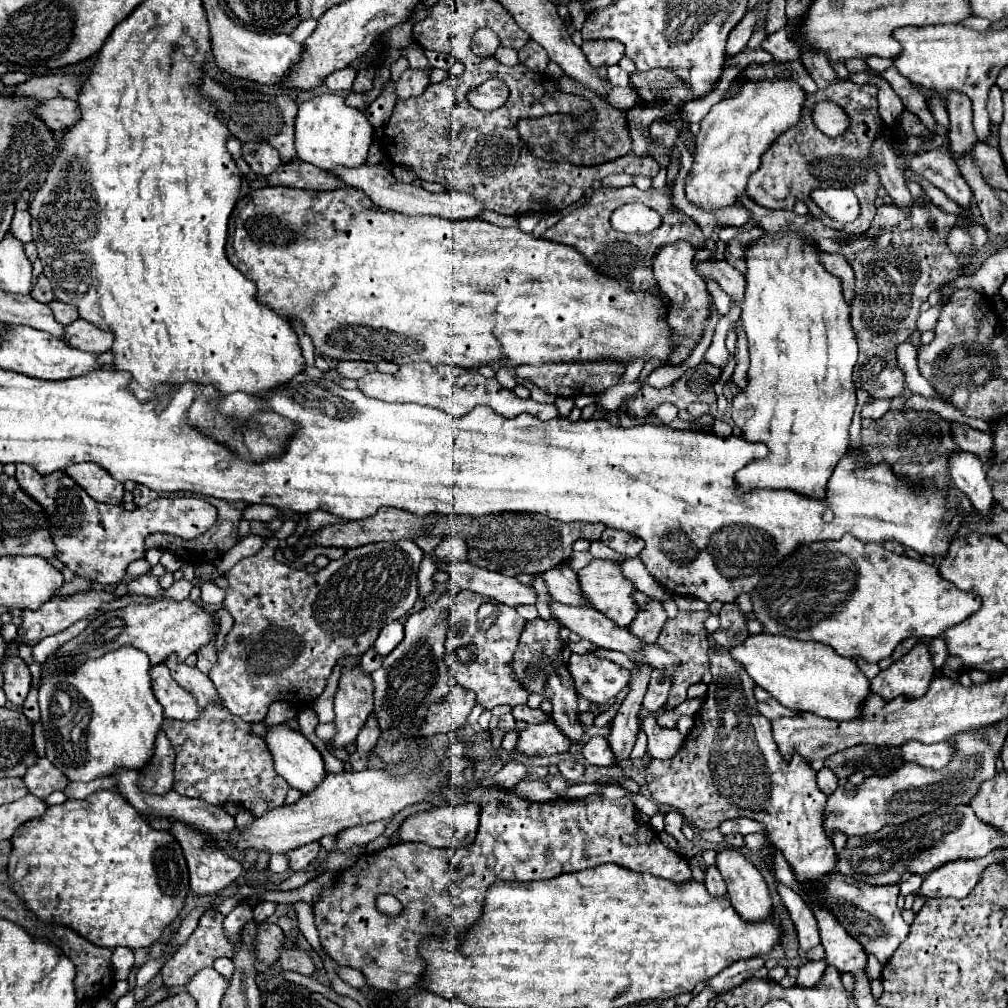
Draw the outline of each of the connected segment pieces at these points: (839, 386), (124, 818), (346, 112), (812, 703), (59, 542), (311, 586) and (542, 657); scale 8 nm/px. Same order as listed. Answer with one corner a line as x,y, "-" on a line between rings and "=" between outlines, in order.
765,233
761,239
753,241
747,249
747,291
745,291
745,305
741,311
741,323
747,331
747,339
749,339
749,355
751,355
751,367
747,373
747,387
741,389
733,401
731,401
731,419
733,423
741,429
741,437
749,443
765,443
769,447
769,455
765,459
753,459
749,465
745,465
741,471
737,471
735,475
735,483
737,483
737,493
747,493
753,489
789,489
795,493
801,493
805,497
811,499
823,499
825,497
825,485
835,469
835,465
847,455
847,447
849,447
849,427
851,427
851,419
855,413
855,383
853,383
853,367
857,363
857,341
855,341
855,333
851,329
851,321
849,321
849,305
843,297
841,291
841,281
837,281
837,277
833,277
819,261
817,261
817,247
809,245
803,237
793,237
789,233
=
97,791
97,793
93,793
85,799
79,799
79,801
77,799
67,799
63,805
47,807
45,815
19,825
13,839
11,839
11,843
13,843
13,851
11,851
7,871
11,880
11,889
15,891
15,895
19,895
25,901
27,909
33,911
41,921
69,927
69,929
73,929
75,933
79,933
81,937
85,937
87,941
91,941
93,945
99,945
99,947
139,949
139,947
153,945
163,935
163,929
167,925
171,925
171,921
181,913
185,897
189,893
189,873
187,873
185,857
181,853
181,845
177,845
175,837
169,831
157,831
157,829
149,827
149,823
139,815
139,811
123,795
113,793
113,791
=
325,93
299,105
295,123
295,151
301,161
313,163
315,167
321,167
325,171
335,169
339,165
359,167
365,163
371,143
373,125
359,109
347,107
343,103
343,97
335,93
=
759,633
749,635
741,645
729,649
729,653
759,687
793,711
811,711
833,721
851,721
861,713
861,701
869,695
869,679
857,663
837,657
829,645
=
17,465
17,475
15,479
19,481
19,487
37,501
43,511
47,513
47,525
49,525
49,535
55,543
55,557
69,567
75,575
89,577
91,581
97,581
101,585
115,585
125,577
127,565
135,559
145,557
145,537
149,533
171,533
171,535
183,535
185,539
199,537
205,533
215,521
217,521
217,509
207,503
205,499
195,499
195,497
175,497
175,499
155,499
145,507
137,507
133,511
127,511
123,505
105,505
93,501
71,477
65,477
63,471
51,473
49,477
39,477
35,469
29,469
29,465
=
401,540
349,549
345,557
331,561
317,575
289,569
275,559
273,549
261,549
259,553
241,559
225,575
229,581
225,609
233,615
235,625
225,637
217,665
211,669
211,681
215,683
223,705
247,723
257,723
263,721
273,701
285,701
297,707
301,701
317,699
323,693
337,659
343,655
365,653
389,621
407,615
415,605
419,597
417,569
421,557
423,551
413,541
=
541,617
537,621
529,621
525,627
525,633
521,635
521,649
517,649
513,657
513,671
515,671
517,681
521,681
529,693
539,693
551,699
553,723
561,729
563,735
569,737
571,743
579,743
583,739
583,725
579,723
577,693
573,689
573,679
565,663
561,661
563,641
559,637
559,629
561,627
557,625
557,621
553,621
553,617
549,621

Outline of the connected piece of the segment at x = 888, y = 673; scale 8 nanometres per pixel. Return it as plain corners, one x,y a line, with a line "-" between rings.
921,641
907,655
871,679
871,693
881,695
885,701
893,701
895,697
917,699
933,681
933,673
929,647

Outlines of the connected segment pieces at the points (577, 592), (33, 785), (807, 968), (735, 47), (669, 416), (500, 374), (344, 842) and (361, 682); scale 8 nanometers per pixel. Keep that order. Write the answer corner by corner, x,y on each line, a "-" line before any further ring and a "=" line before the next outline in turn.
567,565
547,569
541,573
541,577
555,601
563,601
567,605
585,605
585,601
581,601
581,589
577,585
577,573
=
45,757
35,761
27,769
27,773
23,775
23,781
29,787
29,793
37,795
39,799
45,799
53,791
63,791
69,783
67,777
55,765
51,765
=
807,961
799,965
797,985
815,985
821,979
821,973
825,971
825,961
=
749,11
739,23
737,27
729,33
729,39
727,39
727,57
733,57
737,53
741,53
745,47
747,47
747,41
753,33
753,29
757,27
757,13
755,11
=
659,405
659,409
655,409
655,415
663,421
663,423
671,423
677,417
679,409
675,405
=
507,367
507,369
503,369
503,371
497,371
495,377
497,377
497,381
499,381
503,387
507,387
507,389
513,389
513,387
517,385
517,381
515,381
515,369
513,369
513,367
=
377,821
377,823
367,823
367,825
357,825
349,827
343,833
337,833
337,849
339,851
349,851
355,845
367,845
369,841
377,839
389,821
=
359,663
351,669
343,669
339,689
335,695
335,725
337,737
331,741
333,747
345,747
355,741
357,733
373,711
373,679
363,673

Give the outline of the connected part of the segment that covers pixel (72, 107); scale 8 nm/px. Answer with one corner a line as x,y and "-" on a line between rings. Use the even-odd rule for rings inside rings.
49,99
33,109
51,131
65,131
79,119
79,109
73,99

